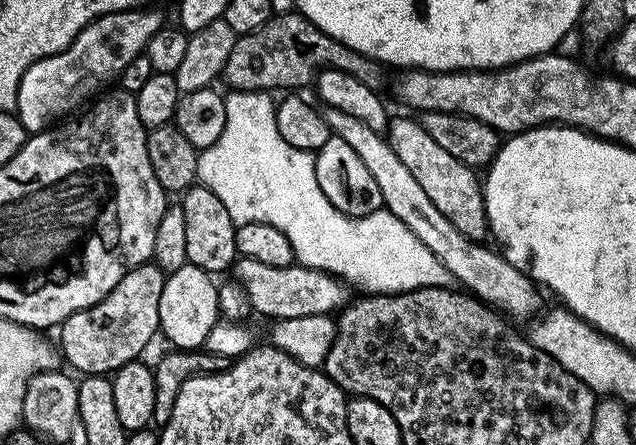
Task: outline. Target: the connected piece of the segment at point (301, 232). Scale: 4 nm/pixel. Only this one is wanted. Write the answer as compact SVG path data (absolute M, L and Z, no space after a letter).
M230 91L225 96L227 126L223 126L223 134L219 134L215 146L200 149L197 157L198 181L227 206L227 214L231 214L233 223L267 222L275 226L275 230L283 230L293 247L293 259L300 267L330 272L354 289L362 288L360 291L365 294L400 294L417 288L450 287L454 278L447 266L443 266L439 258L435 258L435 254L431 254L431 250L427 250L427 246L395 218L395 214L382 210L366 216L348 216L329 201L315 174L314 153L283 142L283 134L279 134L277 125L277 105L271 97L269 92Z

